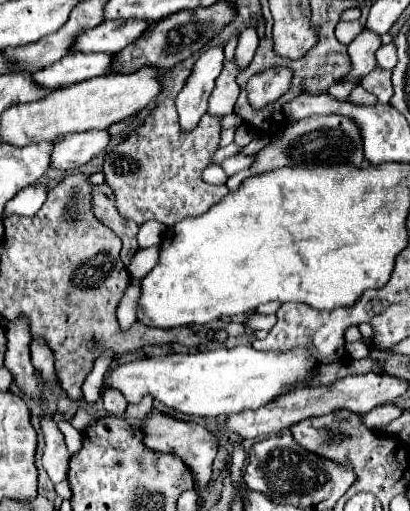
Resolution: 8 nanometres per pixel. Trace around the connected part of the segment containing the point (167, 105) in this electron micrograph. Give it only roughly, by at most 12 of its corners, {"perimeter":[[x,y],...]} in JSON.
{"perimeter":[[174,100],[104,160],[120,216],[170,228],[228,194],[200,178],[220,118]]}

